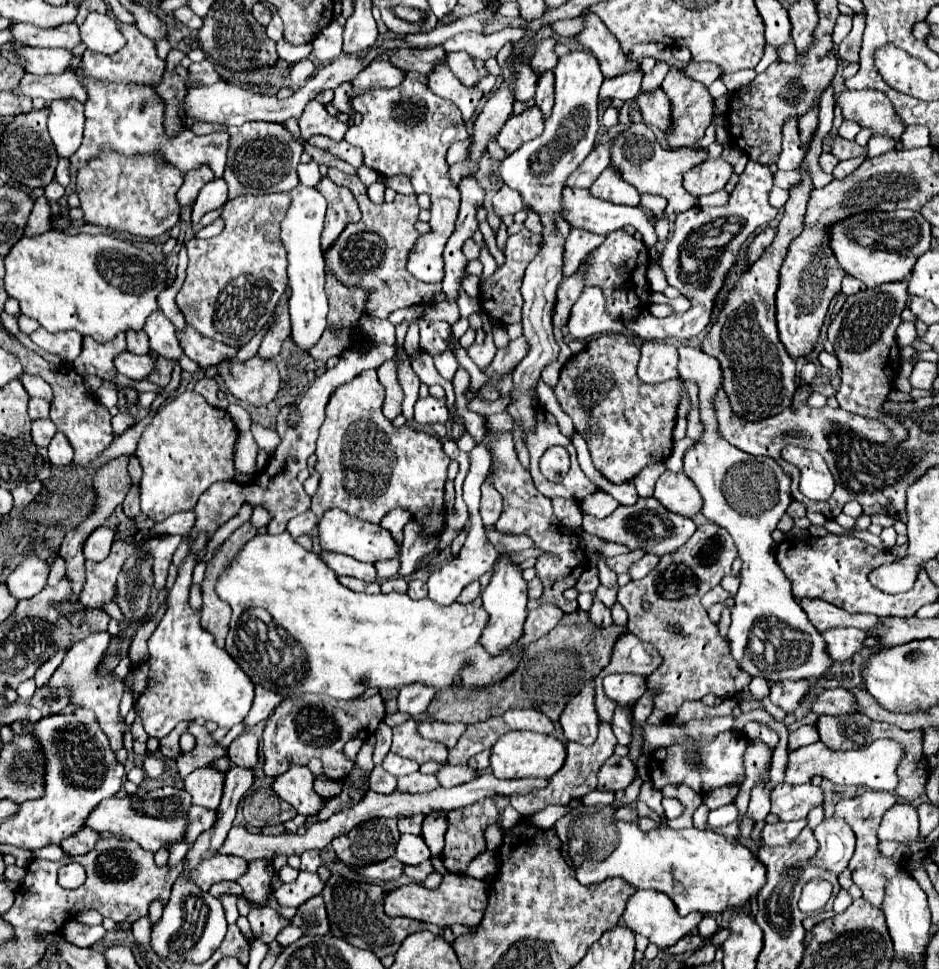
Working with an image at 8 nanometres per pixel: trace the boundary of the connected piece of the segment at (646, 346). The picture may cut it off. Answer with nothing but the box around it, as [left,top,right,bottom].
[638,342,678,384]

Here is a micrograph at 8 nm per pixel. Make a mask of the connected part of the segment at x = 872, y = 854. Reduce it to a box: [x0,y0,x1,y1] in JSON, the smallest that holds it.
[834,790,916,910]

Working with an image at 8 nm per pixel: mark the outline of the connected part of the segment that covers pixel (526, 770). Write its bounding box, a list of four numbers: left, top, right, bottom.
[490,730,566,778]

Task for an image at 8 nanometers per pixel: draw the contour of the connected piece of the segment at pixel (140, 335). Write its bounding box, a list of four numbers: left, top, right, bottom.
[126,332,150,354]

